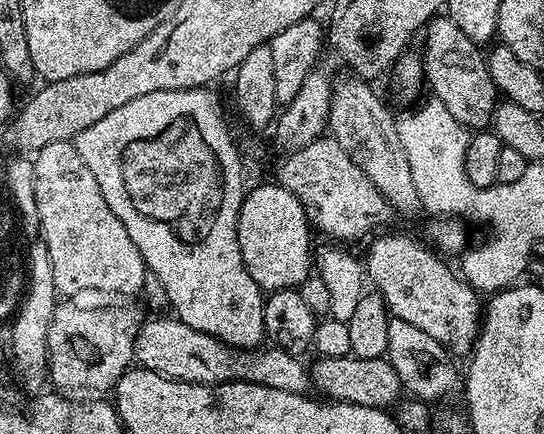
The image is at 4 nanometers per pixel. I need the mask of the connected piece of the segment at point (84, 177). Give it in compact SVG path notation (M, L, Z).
M73 141L48 143L48 147L37 150L33 162L40 241L47 247L57 292L64 295L82 293L85 289L99 289L102 293L141 294L147 270L144 259L136 243L132 243L132 235L128 235L124 223L120 223L120 219L112 215L112 207L104 203L100 183L96 183L96 175L92 175L88 167L84 167L84 159L80 159Z

